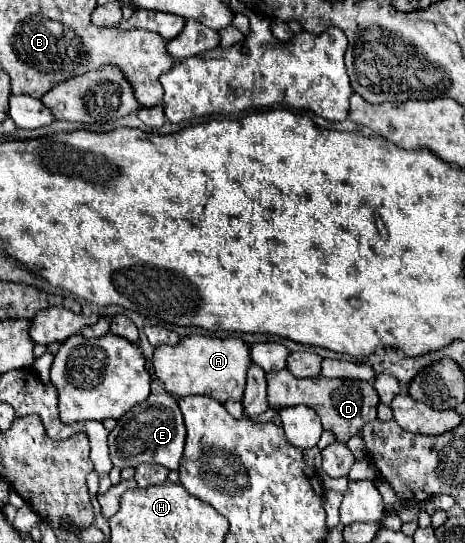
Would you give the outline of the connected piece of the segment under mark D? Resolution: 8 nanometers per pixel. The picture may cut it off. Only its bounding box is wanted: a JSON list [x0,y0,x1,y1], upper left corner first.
[266,371,378,441]

